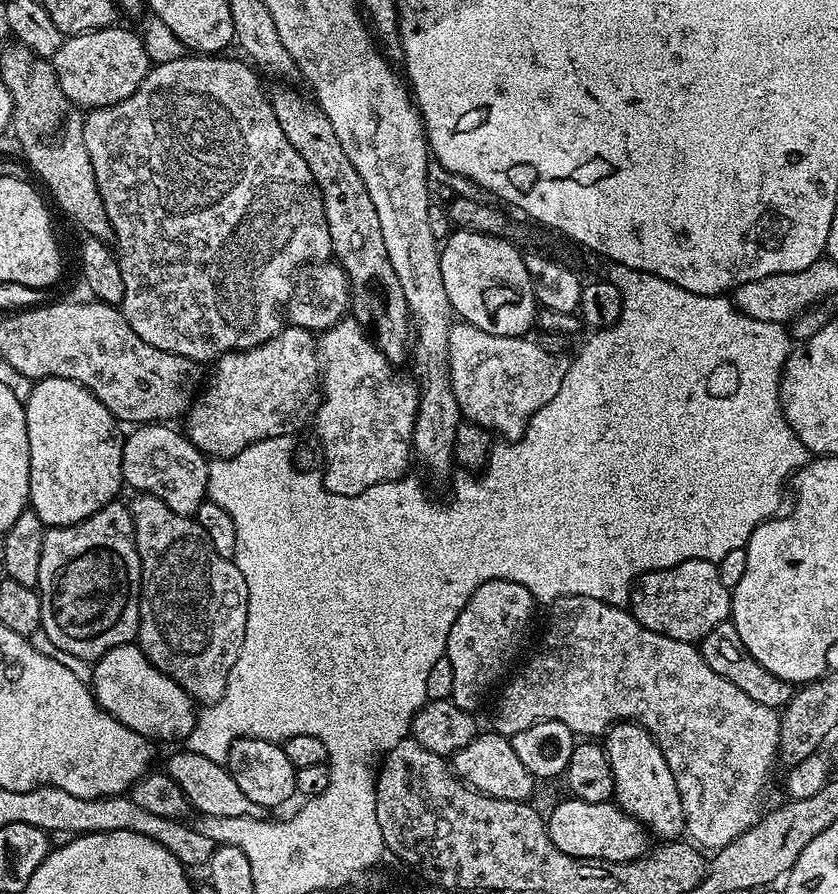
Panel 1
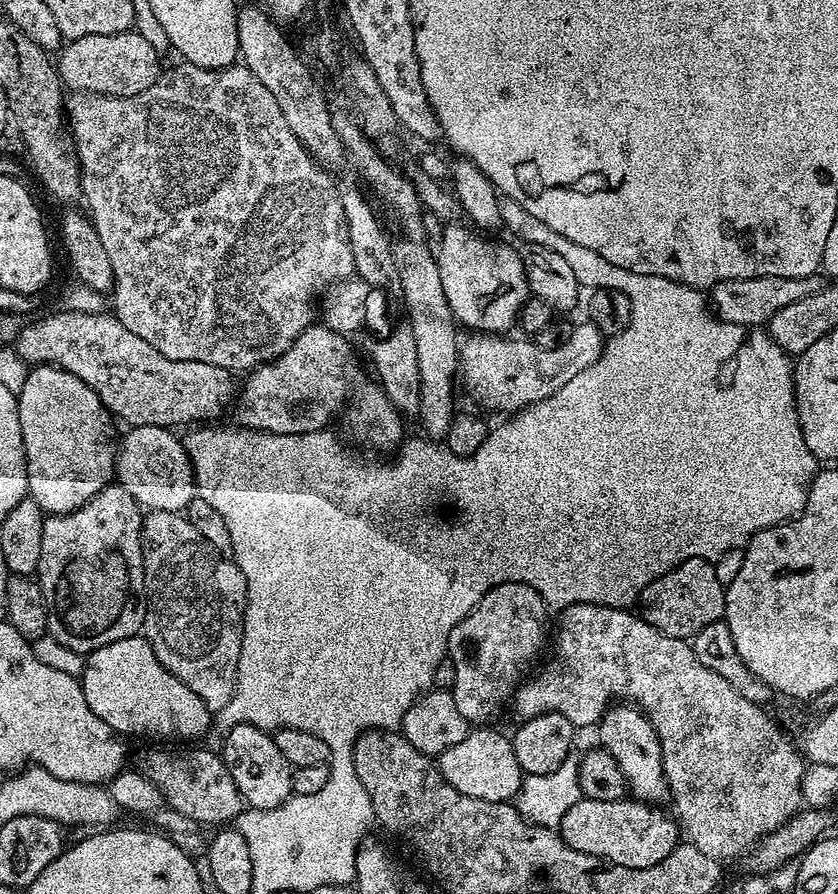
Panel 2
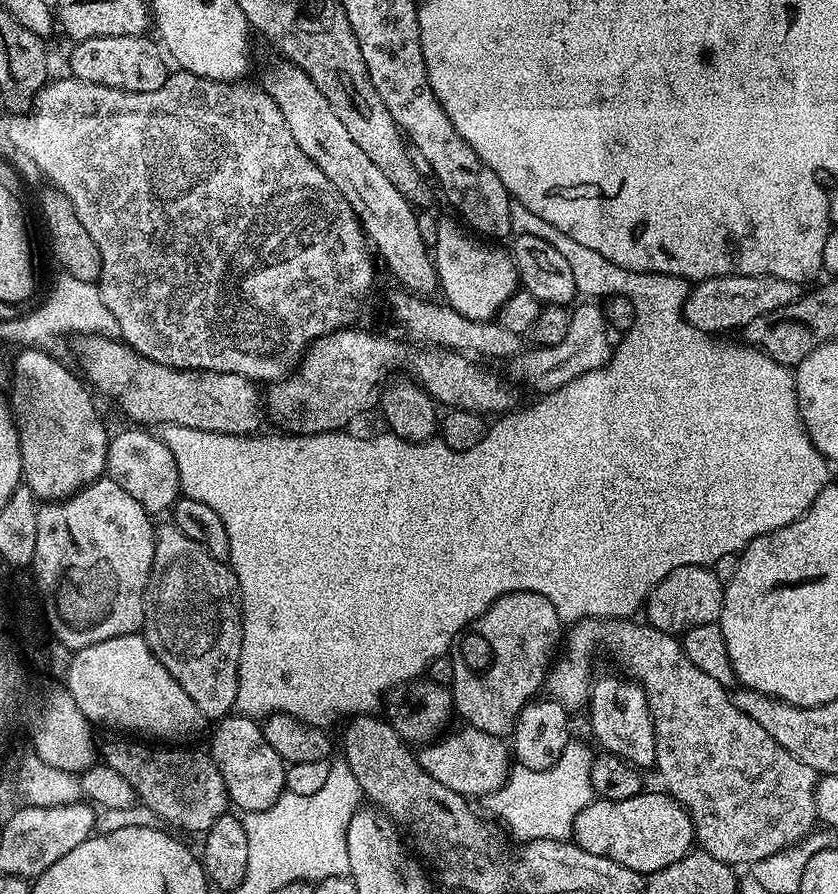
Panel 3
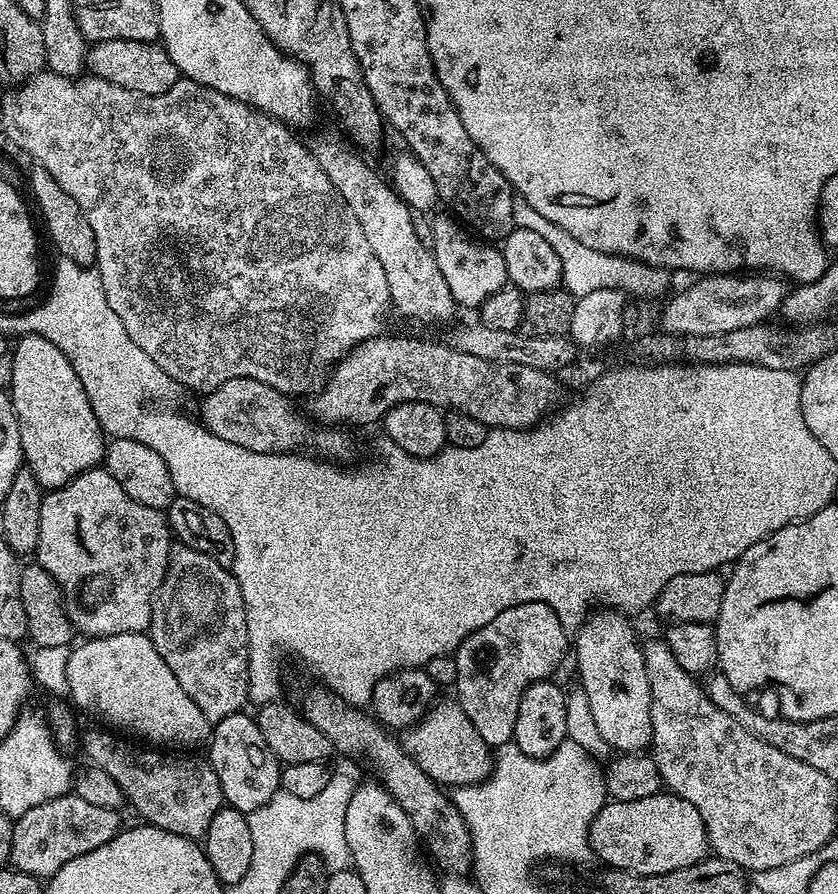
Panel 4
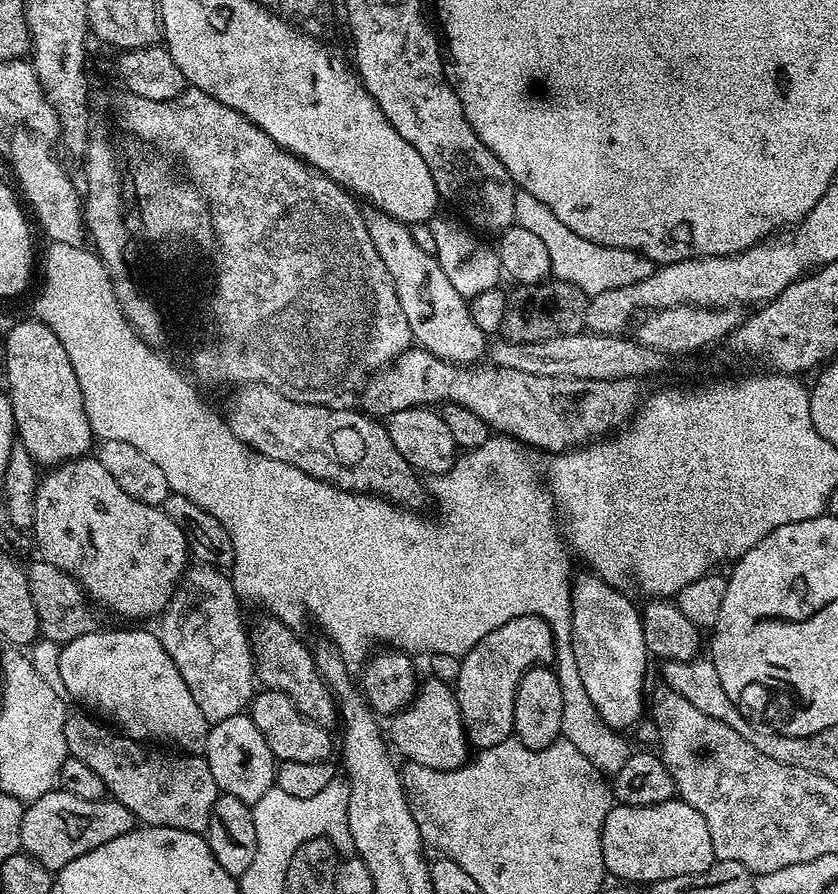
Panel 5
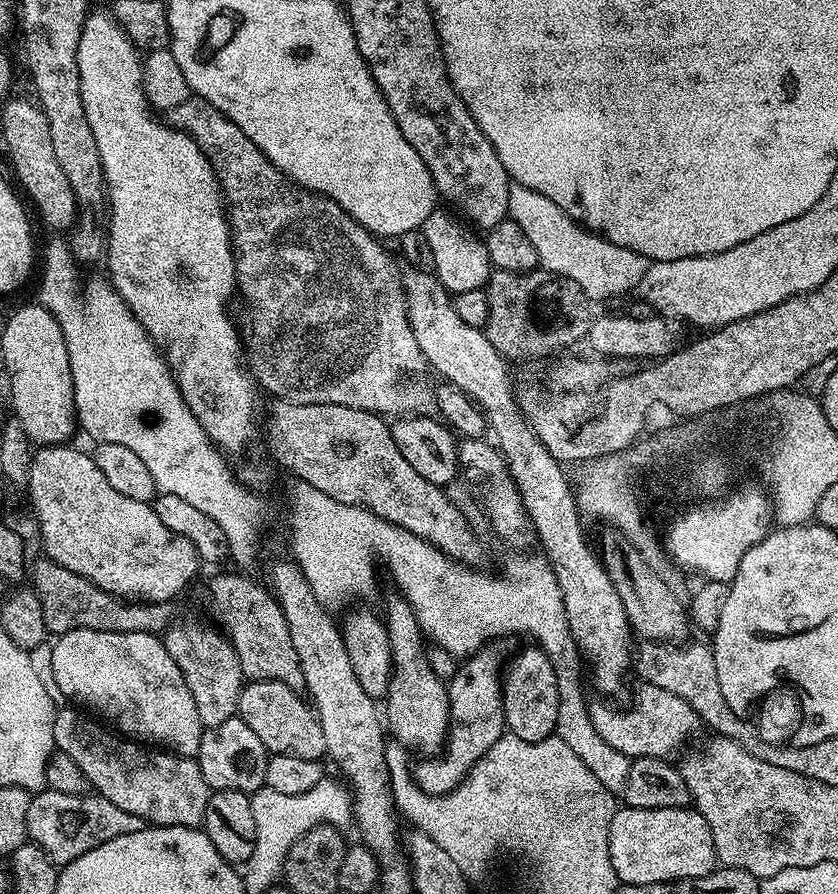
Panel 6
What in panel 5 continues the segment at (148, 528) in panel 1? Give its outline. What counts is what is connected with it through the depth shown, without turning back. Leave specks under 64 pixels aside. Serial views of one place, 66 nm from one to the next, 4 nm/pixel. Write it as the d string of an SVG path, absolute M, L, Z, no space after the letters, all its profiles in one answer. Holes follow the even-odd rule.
M197 563L189 567L181 576L164 611L158 616L158 621L160 620L158 635L162 646L166 654L170 654L174 666L178 666L178 674L182 674L182 682L186 682L186 690L190 690L194 702L198 702L198 710L208 719L209 725L222 722L231 716L241 715L252 703L254 661L250 632L249 629L244 629L244 620L240 617L240 604L242 605L242 600L236 587L221 569Z

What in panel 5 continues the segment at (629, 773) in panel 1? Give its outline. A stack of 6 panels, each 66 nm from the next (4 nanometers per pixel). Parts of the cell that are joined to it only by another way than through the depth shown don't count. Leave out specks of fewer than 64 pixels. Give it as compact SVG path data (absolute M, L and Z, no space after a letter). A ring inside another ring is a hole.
M592 572L580 573L572 586L572 657L578 662L582 686L590 693L594 710L602 714L602 722L614 730L635 729L644 716L644 675L648 672L650 653L644 641L644 621L639 607L632 605L630 597L621 589L610 587L600 576Z

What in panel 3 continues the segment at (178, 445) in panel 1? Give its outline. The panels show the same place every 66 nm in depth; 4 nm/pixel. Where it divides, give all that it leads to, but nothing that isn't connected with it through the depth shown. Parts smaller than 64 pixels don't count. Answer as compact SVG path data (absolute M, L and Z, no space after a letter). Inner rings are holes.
M140 426L128 427L132 428L118 433L117 436L115 433L109 439L107 475L118 482L118 486L122 486L122 490L126 490L130 498L142 502L148 513L167 513L182 496L178 462L164 439L157 433L156 436L152 433L155 431L145 430Z

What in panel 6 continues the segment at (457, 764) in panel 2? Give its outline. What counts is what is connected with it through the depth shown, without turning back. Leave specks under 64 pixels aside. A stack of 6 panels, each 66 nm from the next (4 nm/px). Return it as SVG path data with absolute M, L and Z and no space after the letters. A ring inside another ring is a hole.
M393 594L385 602L382 619L392 655L392 678L388 684L386 703L382 708L387 731L391 739L397 740L409 753L439 753L448 743L447 683L435 676L427 662L426 637L418 626L416 612L404 596Z

